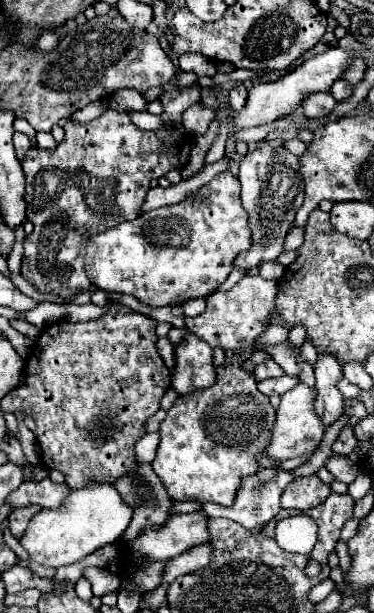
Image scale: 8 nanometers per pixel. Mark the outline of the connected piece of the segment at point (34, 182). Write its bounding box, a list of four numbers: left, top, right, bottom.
[21,85,201,297]

